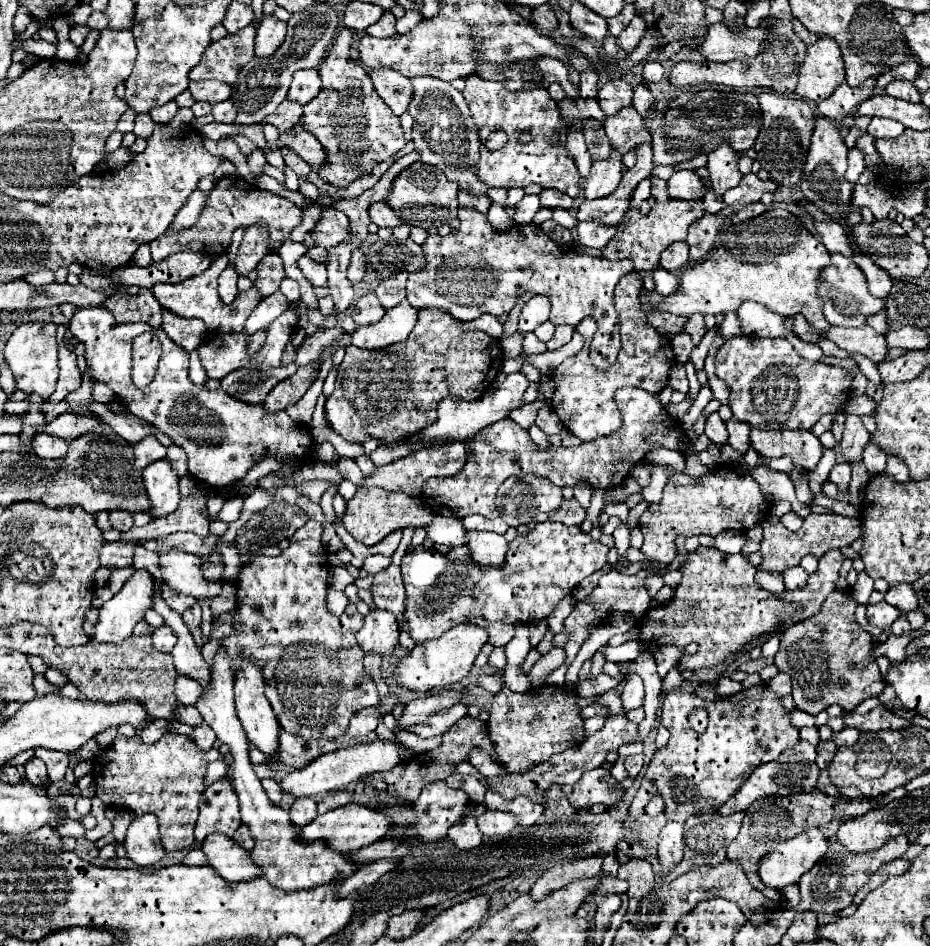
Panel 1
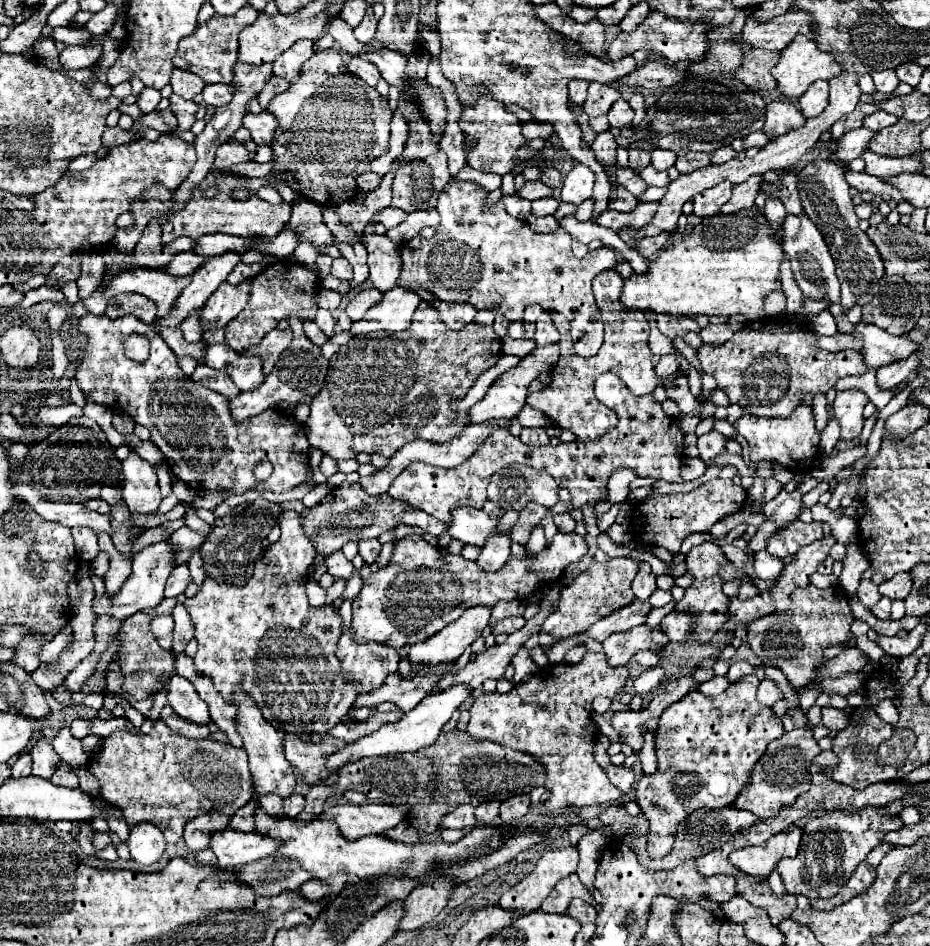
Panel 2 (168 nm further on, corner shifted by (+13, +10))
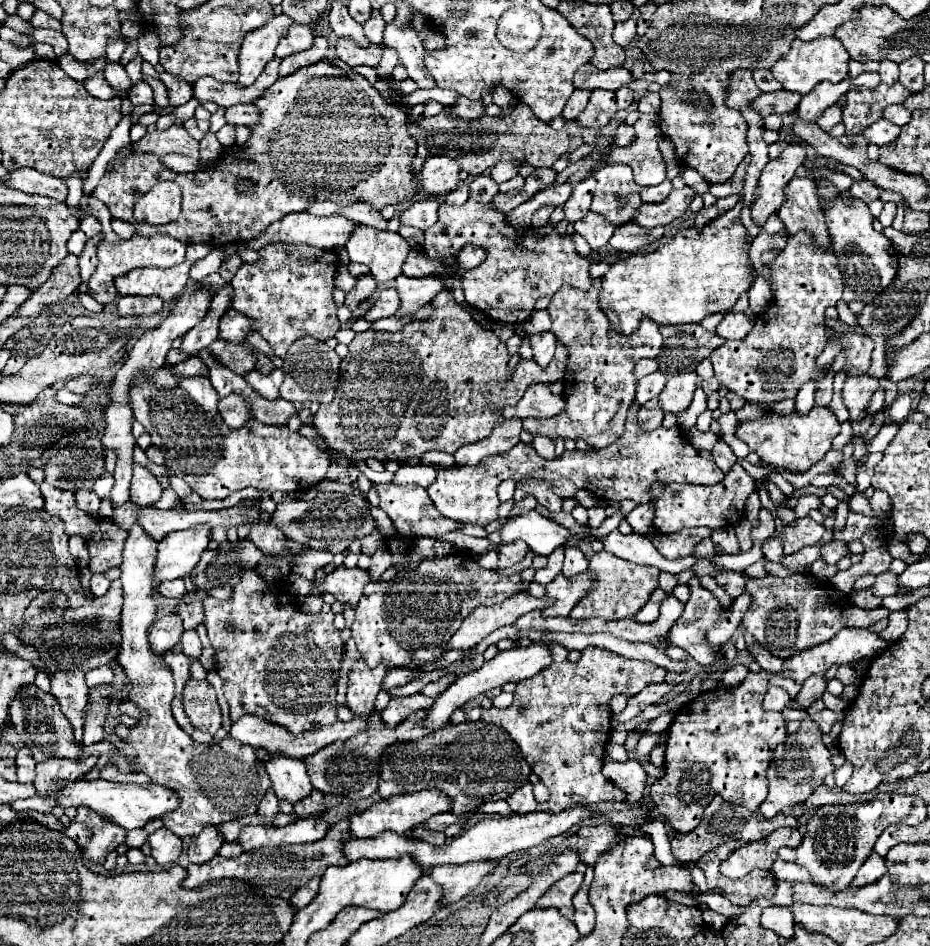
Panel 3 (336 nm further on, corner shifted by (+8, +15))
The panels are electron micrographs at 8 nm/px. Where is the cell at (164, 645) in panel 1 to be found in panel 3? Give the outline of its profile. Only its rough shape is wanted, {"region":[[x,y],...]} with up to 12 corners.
{"region":[[163,615],[151,625],[149,641],[161,655],[179,643],[181,617]]}

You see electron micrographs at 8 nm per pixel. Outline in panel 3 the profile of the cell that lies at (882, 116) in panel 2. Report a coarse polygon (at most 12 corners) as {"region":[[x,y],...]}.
{"region":[[889,105],[883,119],[903,127],[911,111],[903,105]]}

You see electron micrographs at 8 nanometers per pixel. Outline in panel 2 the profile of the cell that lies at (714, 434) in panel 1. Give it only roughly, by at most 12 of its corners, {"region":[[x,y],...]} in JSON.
{"region":[[718,430],[698,436],[700,458],[708,462],[726,450]]}

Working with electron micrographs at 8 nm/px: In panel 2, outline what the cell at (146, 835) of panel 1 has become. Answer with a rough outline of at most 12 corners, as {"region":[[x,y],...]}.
{"region":[[142,822],[130,830],[132,860],[148,866],[166,850],[162,832]]}

